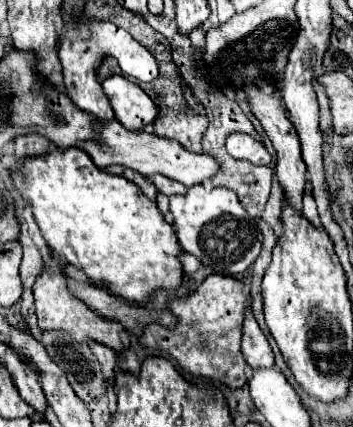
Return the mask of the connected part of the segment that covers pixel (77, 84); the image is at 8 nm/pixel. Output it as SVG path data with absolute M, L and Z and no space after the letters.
M76 23L72 27L64 27L62 45L60 45L60 61L64 67L64 89L76 107L94 115L94 121L92 121L94 131L100 131L104 123L114 119L114 111L110 109L108 97L104 95L94 73L94 69L100 65L102 57L105 56L116 58L123 73L140 83L148 83L156 79L158 75L156 59L130 33L116 27L114 23L90 23L90 25Z

